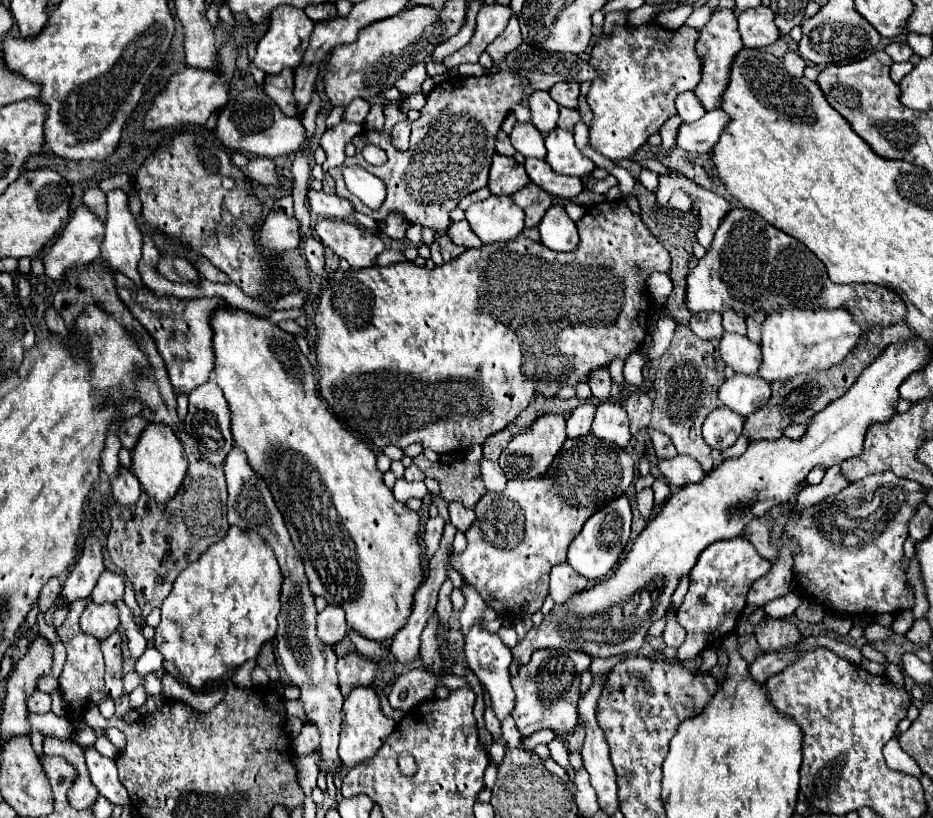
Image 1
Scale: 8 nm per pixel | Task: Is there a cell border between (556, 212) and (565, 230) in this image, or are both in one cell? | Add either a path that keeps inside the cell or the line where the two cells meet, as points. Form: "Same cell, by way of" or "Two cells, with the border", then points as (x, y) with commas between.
Same cell, by way of (563, 220)

